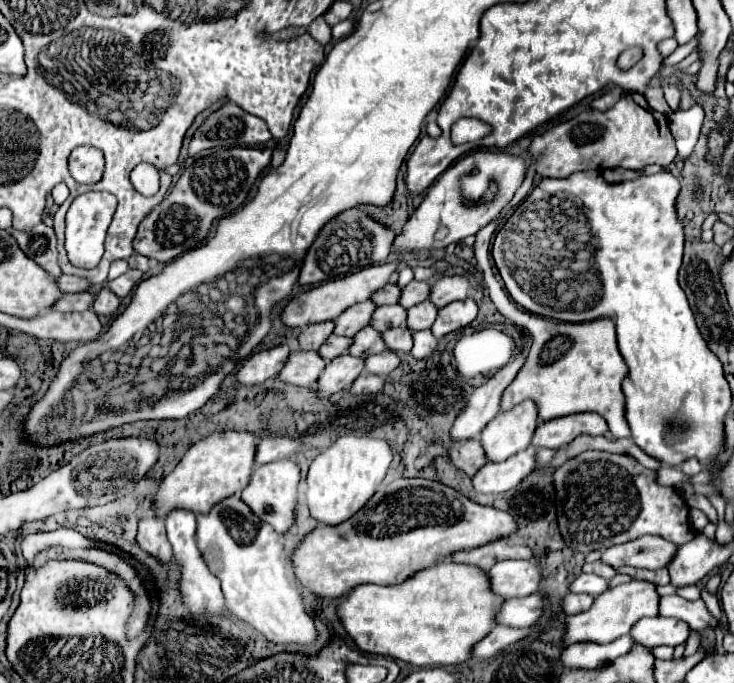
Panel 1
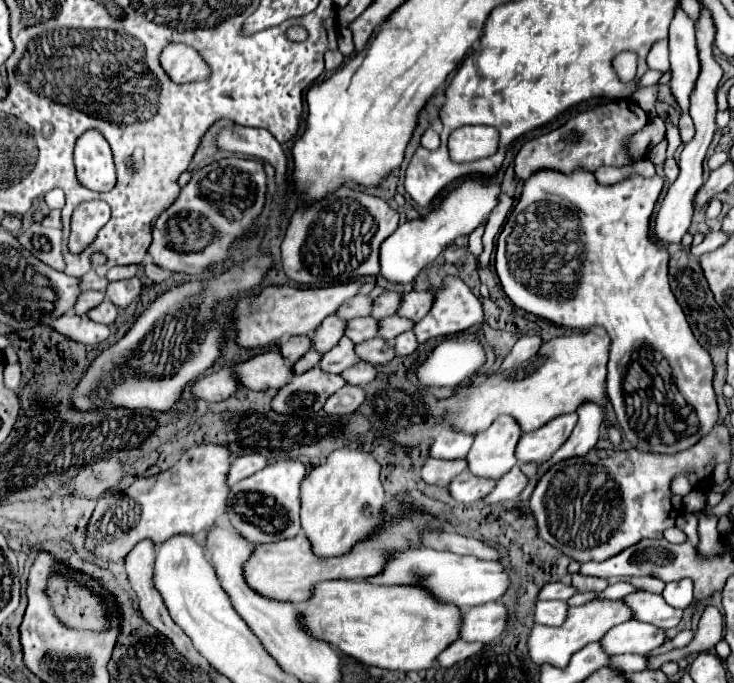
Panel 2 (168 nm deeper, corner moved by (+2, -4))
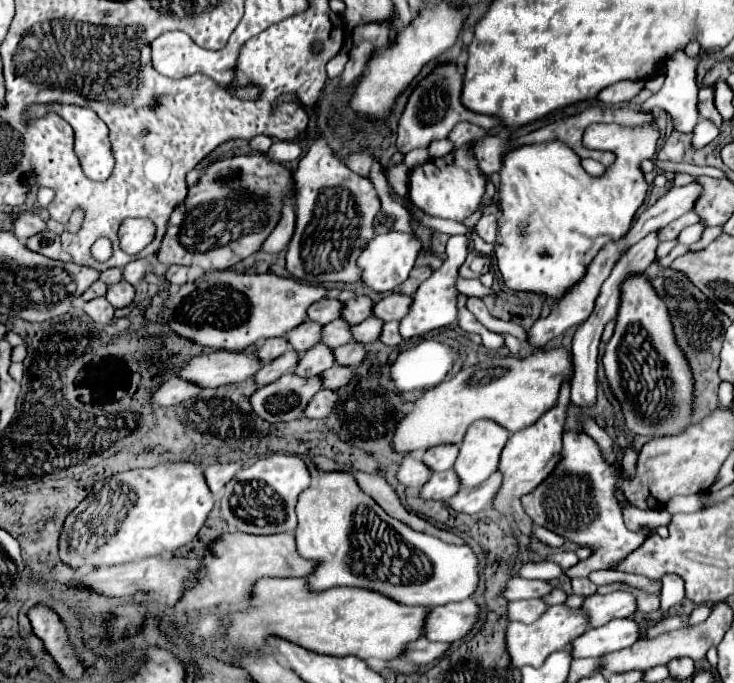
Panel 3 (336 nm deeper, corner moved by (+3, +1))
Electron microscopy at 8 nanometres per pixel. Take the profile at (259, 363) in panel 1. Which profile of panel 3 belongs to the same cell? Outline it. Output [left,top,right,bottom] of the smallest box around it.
[152,378,202,406]

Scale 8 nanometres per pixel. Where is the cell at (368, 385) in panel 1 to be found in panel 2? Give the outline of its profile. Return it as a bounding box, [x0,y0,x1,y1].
[323,385,365,415]

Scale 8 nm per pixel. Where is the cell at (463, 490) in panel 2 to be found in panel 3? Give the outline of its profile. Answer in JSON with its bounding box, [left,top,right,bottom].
[418,470,462,500]

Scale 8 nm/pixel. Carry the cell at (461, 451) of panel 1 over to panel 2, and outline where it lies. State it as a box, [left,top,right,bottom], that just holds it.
[421,459,467,485]

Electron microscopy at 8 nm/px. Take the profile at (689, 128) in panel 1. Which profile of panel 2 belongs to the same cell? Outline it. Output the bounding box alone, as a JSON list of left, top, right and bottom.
[669,9,699,143]

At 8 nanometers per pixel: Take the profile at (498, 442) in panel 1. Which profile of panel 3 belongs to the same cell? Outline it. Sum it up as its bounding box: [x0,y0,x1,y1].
[454,420,510,488]

